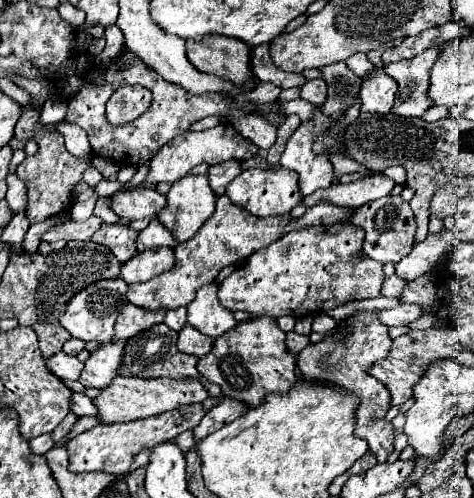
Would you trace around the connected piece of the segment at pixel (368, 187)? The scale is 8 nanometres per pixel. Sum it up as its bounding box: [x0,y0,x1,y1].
[303,174,395,208]

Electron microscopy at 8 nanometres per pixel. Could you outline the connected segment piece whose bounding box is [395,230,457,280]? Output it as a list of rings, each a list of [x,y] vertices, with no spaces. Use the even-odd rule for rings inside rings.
[[[443,230],[441,234],[429,234],[425,242],[415,244],[411,254],[407,254],[395,264],[397,276],[405,280],[415,280],[427,274],[429,268],[439,260],[439,256],[443,256],[455,244],[455,232],[451,230]]]

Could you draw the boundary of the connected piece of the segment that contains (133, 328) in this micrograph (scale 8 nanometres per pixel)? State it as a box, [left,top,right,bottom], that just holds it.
[113,304,165,342]

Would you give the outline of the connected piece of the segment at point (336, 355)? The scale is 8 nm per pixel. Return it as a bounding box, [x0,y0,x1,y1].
[297,310,395,462]

